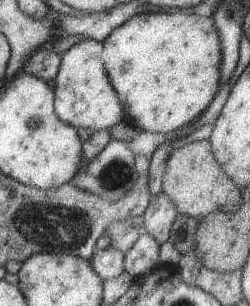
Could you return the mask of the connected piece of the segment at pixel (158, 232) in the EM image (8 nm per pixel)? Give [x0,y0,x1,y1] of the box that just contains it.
[141,194,175,244]

